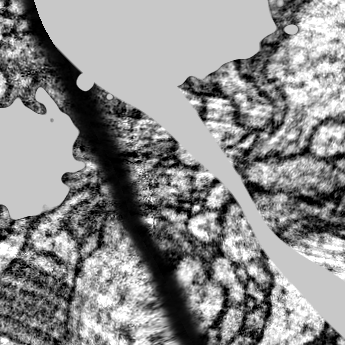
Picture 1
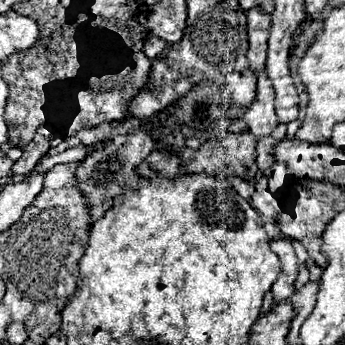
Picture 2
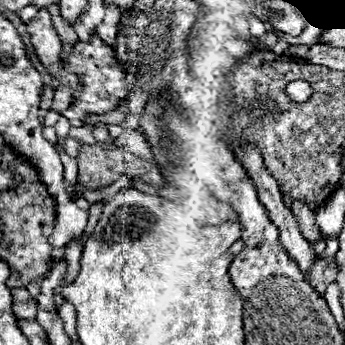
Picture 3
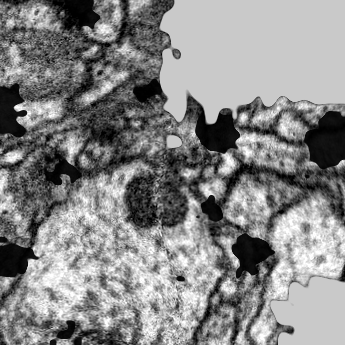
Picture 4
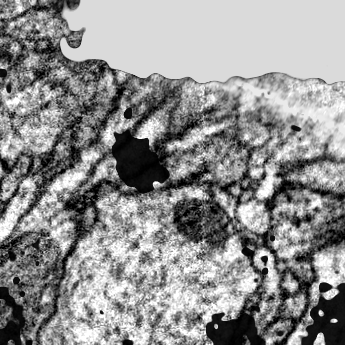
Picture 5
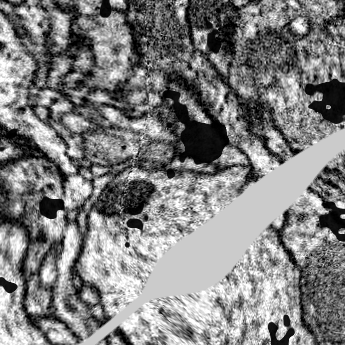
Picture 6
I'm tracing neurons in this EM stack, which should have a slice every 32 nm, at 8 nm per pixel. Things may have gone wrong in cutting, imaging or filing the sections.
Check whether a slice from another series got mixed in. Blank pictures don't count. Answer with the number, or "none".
none

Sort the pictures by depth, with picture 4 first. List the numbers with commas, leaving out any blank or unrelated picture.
4, 2, 1, 5, 6, 3

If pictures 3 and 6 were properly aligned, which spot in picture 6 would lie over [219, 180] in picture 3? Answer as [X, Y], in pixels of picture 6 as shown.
[232, 130]

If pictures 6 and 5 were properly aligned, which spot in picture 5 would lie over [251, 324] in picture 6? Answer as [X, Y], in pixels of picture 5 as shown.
[126, 299]

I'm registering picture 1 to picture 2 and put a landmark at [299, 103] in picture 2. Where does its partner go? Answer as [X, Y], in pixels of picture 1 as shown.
[271, 108]

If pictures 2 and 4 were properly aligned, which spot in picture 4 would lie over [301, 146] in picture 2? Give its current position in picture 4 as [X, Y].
[251, 135]

